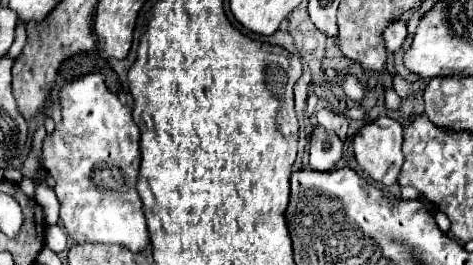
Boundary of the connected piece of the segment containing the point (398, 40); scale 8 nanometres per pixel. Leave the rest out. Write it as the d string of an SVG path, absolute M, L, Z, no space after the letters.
M395 21L395 23L391 23L391 27L387 27L385 43L387 43L389 51L399 51L403 47L405 39L407 39L407 27L401 21Z

